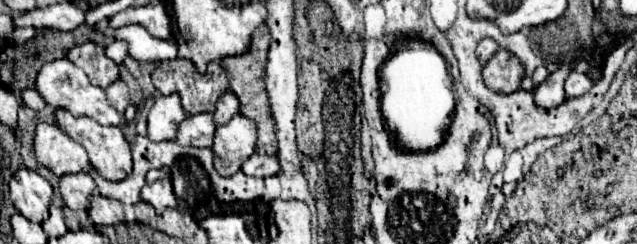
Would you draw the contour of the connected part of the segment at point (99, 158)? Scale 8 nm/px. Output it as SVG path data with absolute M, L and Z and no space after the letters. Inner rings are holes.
M56 110L56 120L58 120L58 128L60 130L64 130L70 138L78 140L86 148L92 168L102 178L112 180L112 182L120 182L120 180L128 178L128 174L132 172L132 152L130 152L130 144L126 142L126 138L124 138L120 128L102 126L96 120L90 120L90 118L76 118L76 116L72 116L66 110Z

